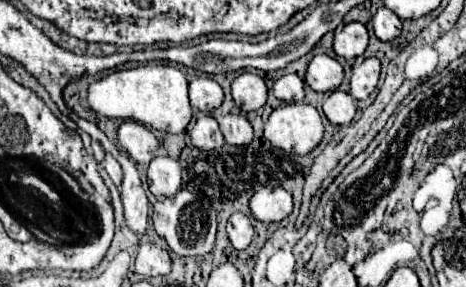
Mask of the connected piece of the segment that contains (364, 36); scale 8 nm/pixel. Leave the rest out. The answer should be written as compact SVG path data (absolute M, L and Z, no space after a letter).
M362 23L342 25L334 35L334 51L338 57L356 59L368 45L368 31Z

